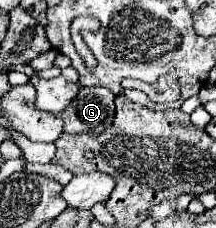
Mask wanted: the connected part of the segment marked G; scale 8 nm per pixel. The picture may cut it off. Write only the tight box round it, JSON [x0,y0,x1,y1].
[58,88,116,136]

